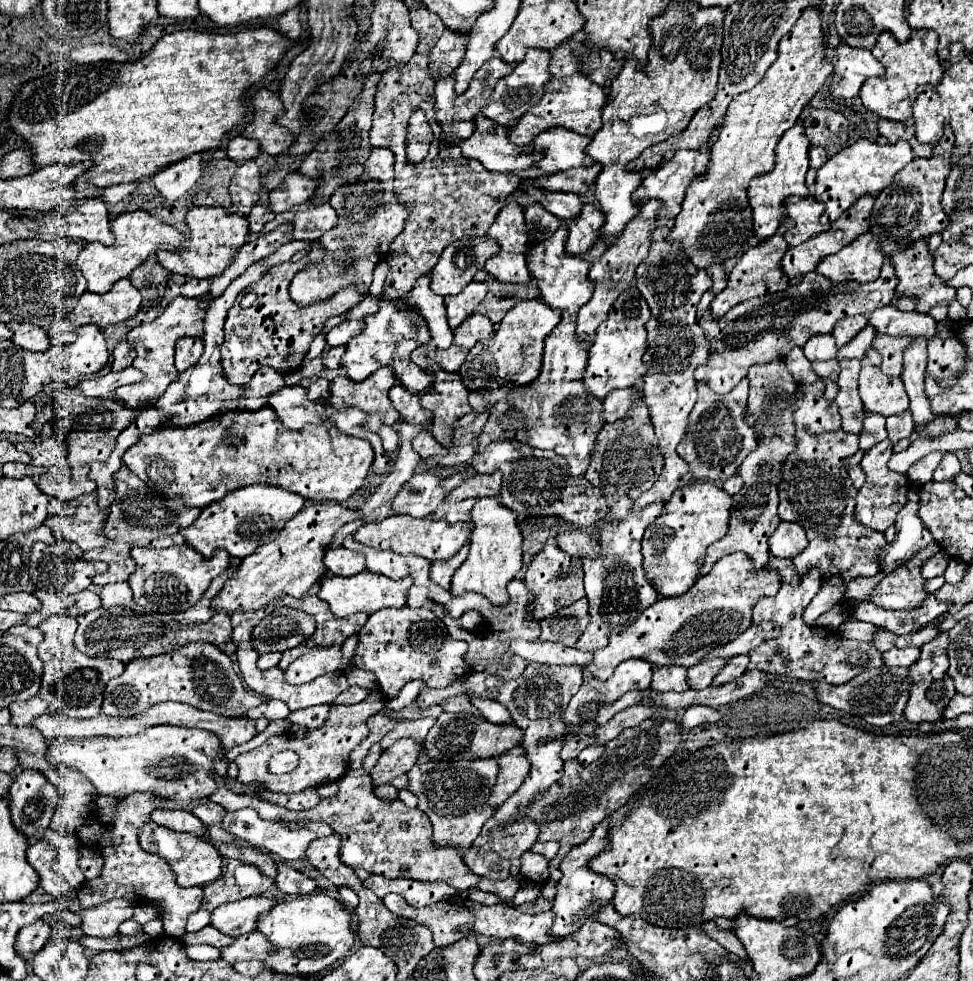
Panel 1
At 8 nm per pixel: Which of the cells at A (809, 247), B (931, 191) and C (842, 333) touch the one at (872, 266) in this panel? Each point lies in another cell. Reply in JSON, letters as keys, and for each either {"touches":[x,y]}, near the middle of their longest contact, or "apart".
{"A":{"touches":[840,249]},"B":{"touches":[879,243]},"C":"apart"}

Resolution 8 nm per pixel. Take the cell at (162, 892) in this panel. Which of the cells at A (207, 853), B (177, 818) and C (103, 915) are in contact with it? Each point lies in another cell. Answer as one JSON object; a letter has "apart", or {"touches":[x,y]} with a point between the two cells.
{"A":{"touches":[163,859]},"B":{"touches":[158,807]},"C":{"touches":[105,902]}}

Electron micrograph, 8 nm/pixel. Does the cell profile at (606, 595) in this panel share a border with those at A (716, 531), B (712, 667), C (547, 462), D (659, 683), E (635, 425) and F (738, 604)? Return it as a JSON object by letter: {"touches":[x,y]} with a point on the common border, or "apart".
{"A":{"touches":[643,536]},"B":"apart","C":{"touches":[601,518]},"D":"apart","E":{"touches":[619,499]},"F":{"touches":[627,626]}}

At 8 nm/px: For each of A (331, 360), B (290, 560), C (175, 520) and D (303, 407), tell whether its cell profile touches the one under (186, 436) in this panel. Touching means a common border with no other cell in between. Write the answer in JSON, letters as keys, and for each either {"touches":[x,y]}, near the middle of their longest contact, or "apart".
{"A":"apart","B":{"touches":[332,501]},"C":{"touches":[155,492]},"D":{"touches":[281,420]}}

